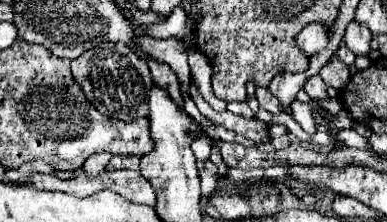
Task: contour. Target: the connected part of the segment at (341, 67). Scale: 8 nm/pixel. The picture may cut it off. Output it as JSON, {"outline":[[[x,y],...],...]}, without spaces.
{"outline":[[[331,58],[323,68],[321,68],[321,78],[325,80],[327,86],[335,88],[335,90],[341,90],[345,86],[345,82],[349,82],[351,74],[349,74],[349,68],[339,60],[339,58]]]}

